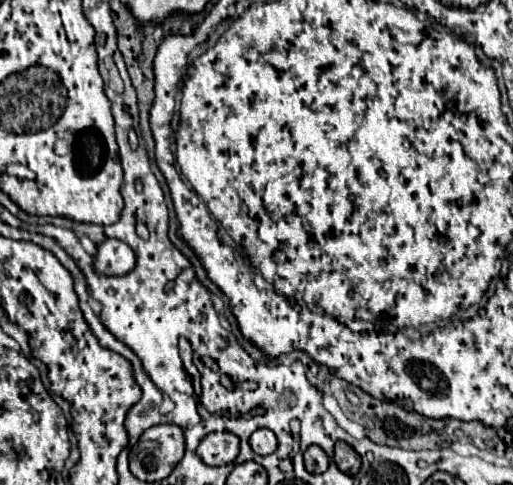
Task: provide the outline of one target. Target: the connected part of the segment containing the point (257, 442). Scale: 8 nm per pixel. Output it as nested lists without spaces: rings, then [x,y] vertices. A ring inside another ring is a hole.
[[[256,429],[250,437],[250,447],[258,455],[270,455],[278,447],[278,439],[270,429]]]

